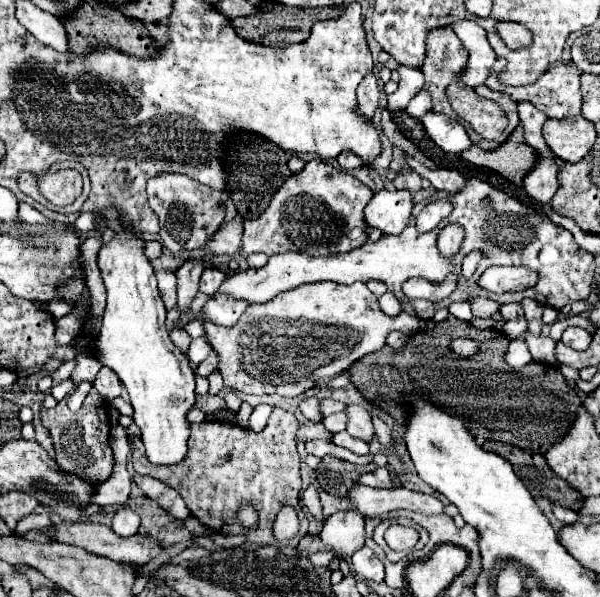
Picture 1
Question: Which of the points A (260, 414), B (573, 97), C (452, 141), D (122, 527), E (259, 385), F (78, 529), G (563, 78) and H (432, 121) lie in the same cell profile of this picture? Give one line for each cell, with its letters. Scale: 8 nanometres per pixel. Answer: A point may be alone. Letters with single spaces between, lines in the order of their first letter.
A
B G
C H
D
E
F

